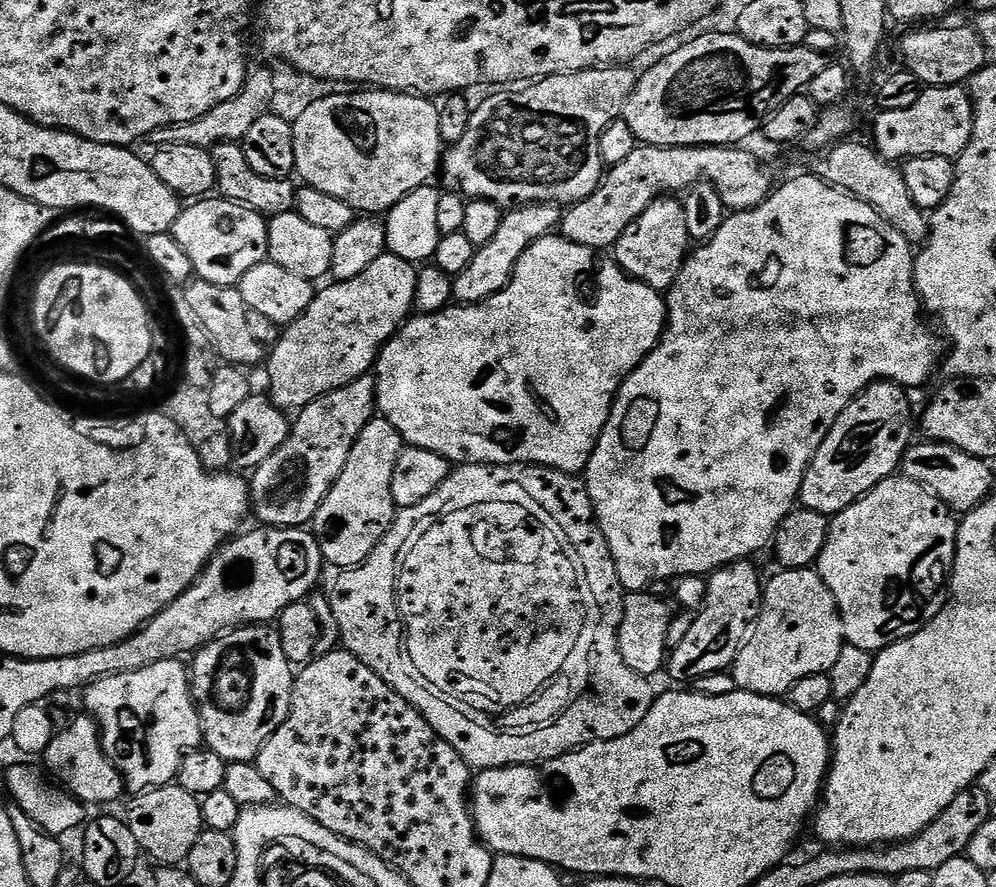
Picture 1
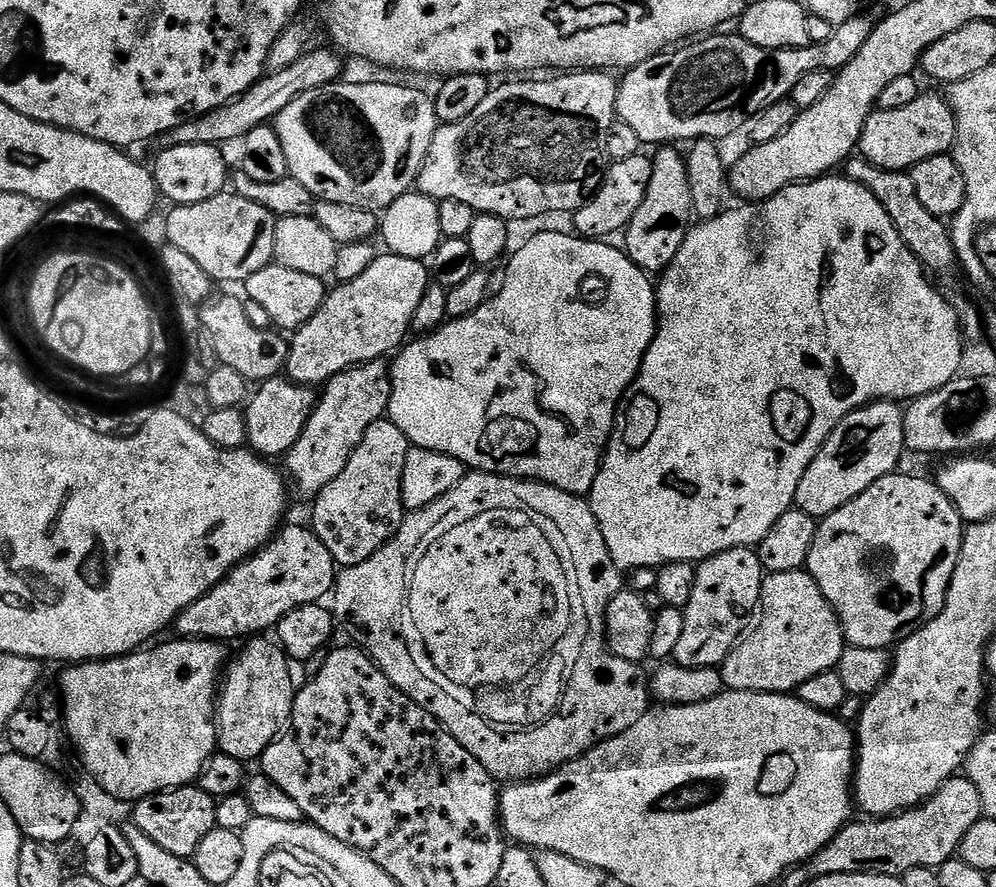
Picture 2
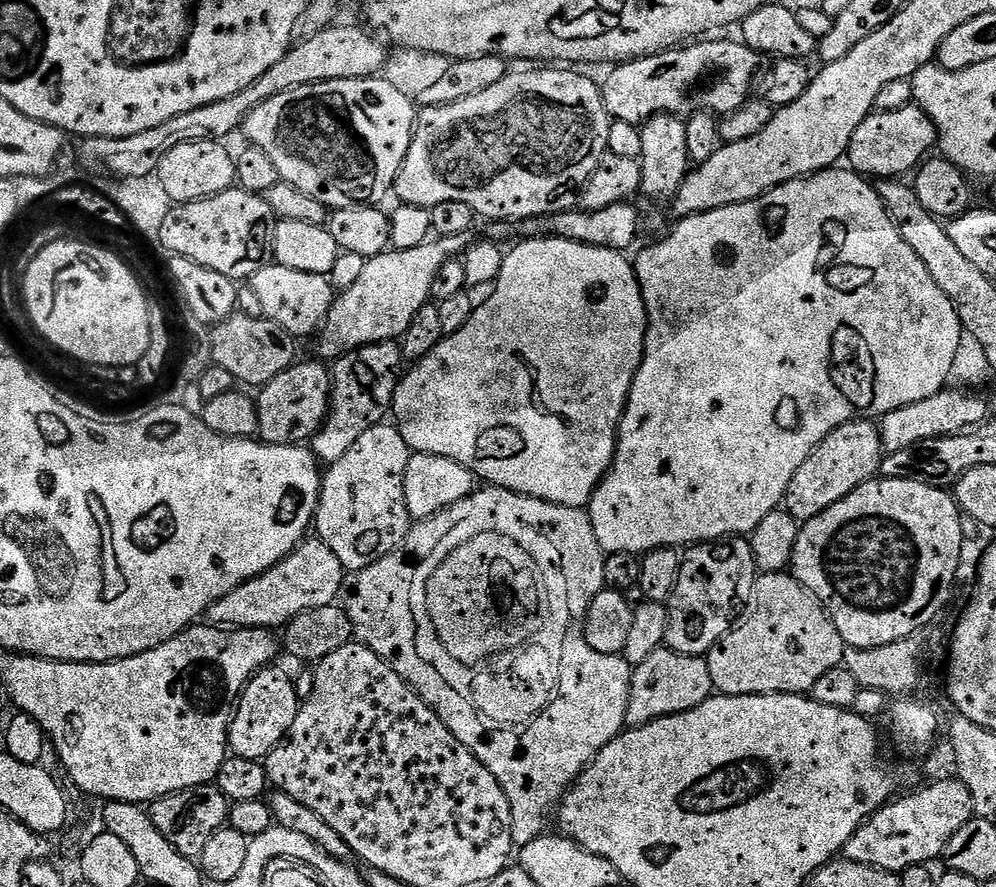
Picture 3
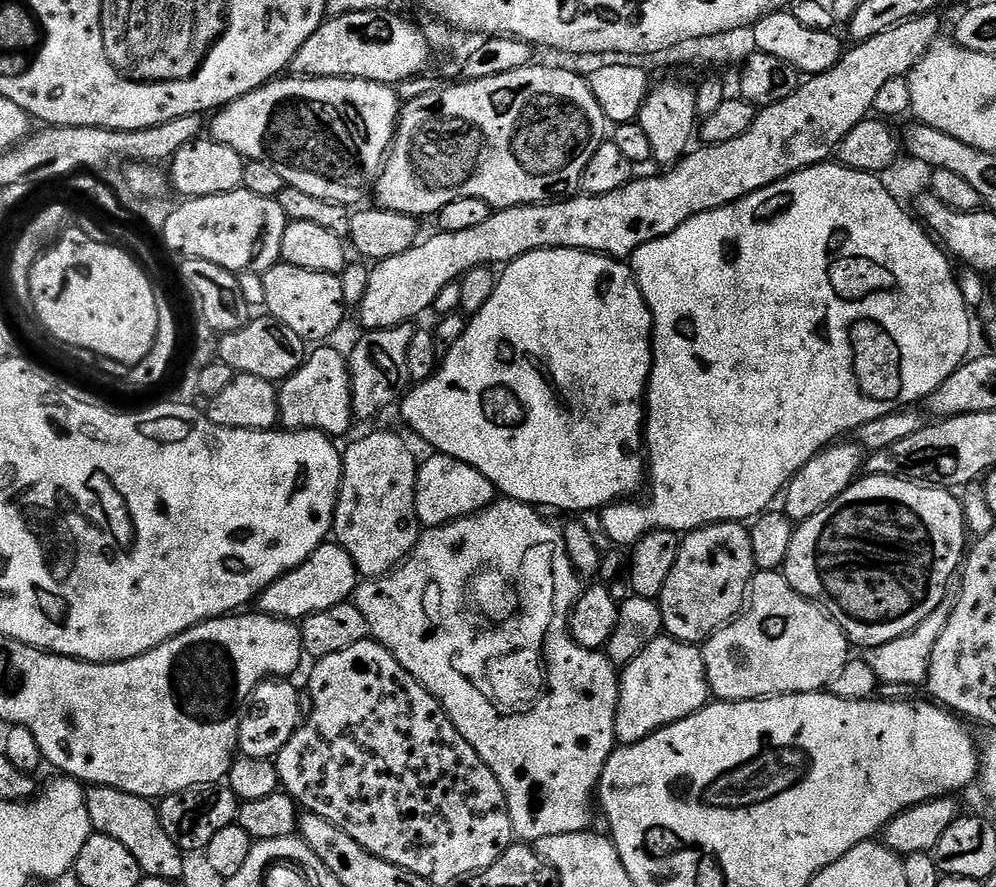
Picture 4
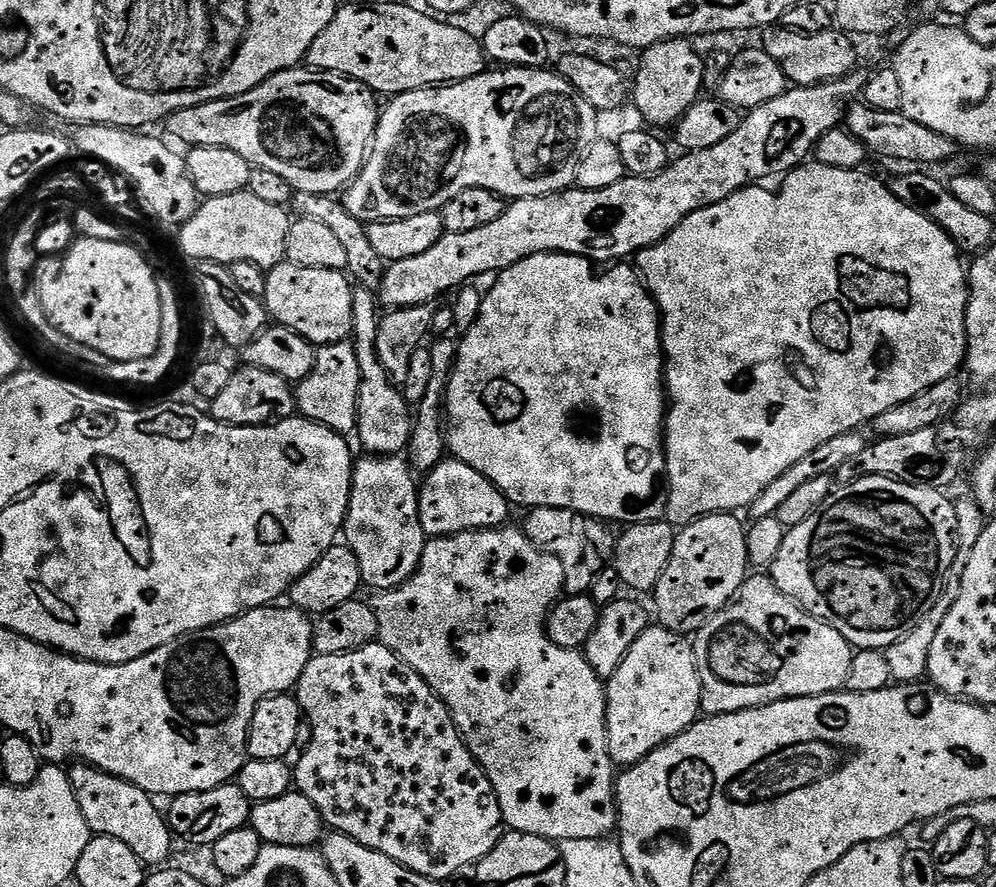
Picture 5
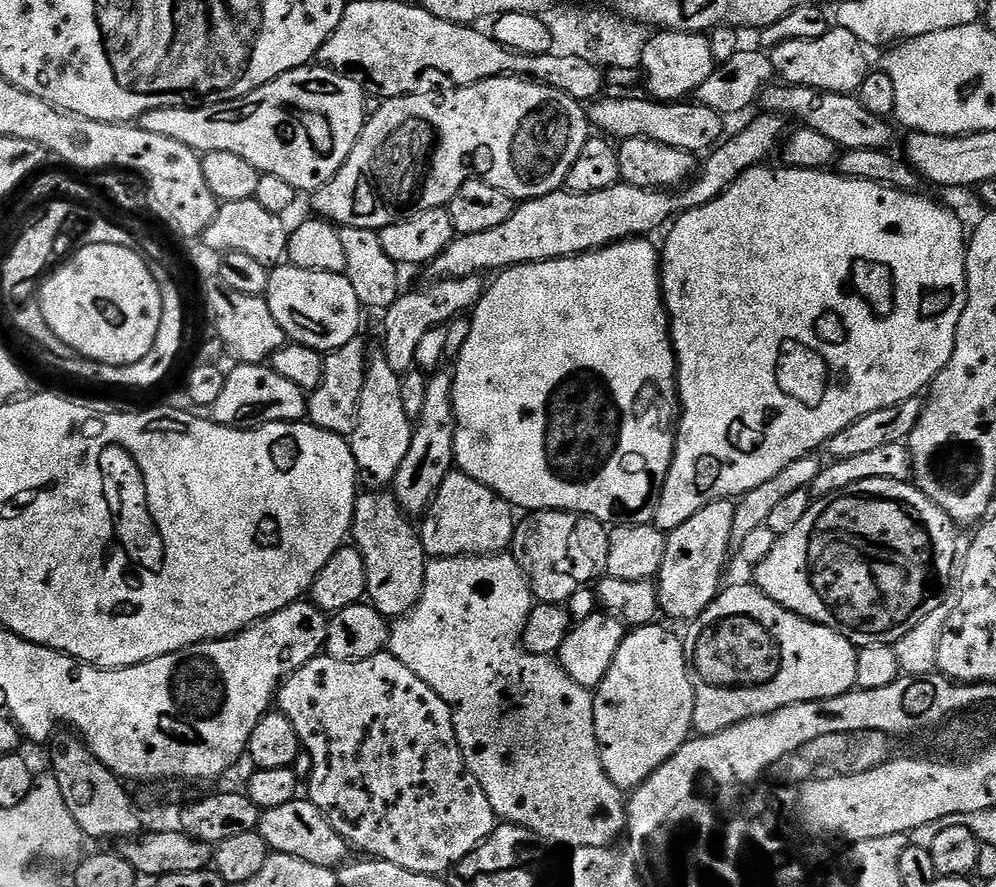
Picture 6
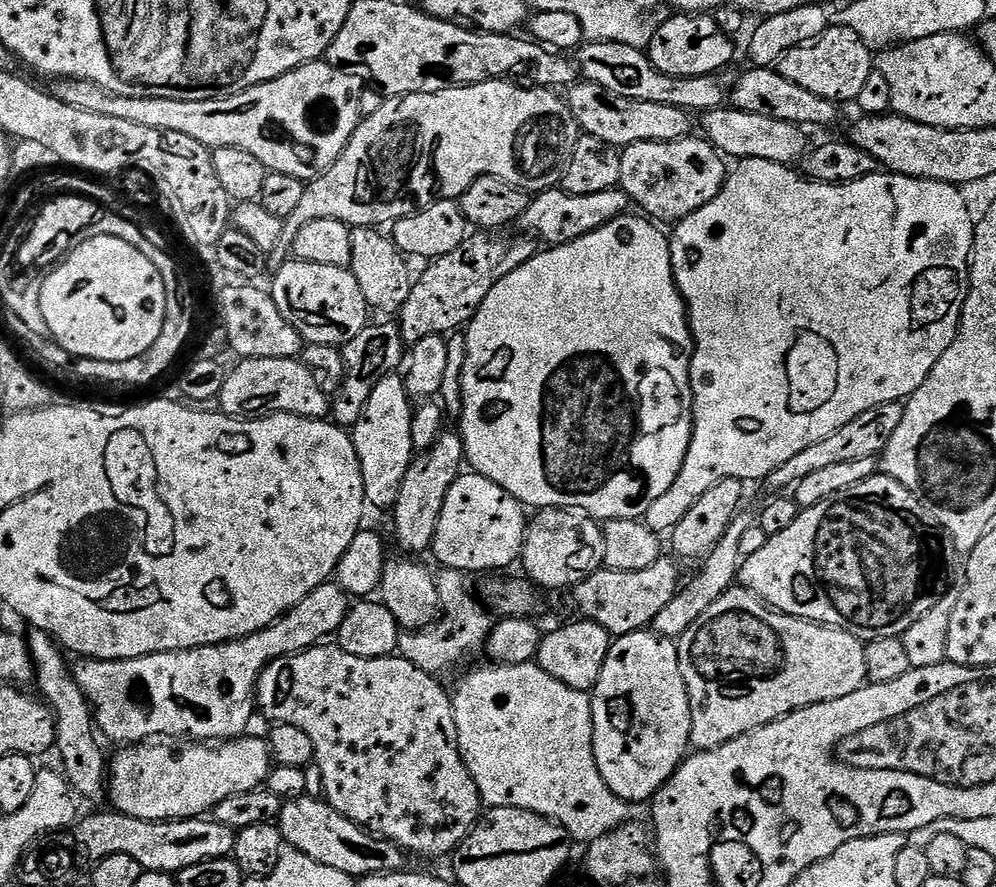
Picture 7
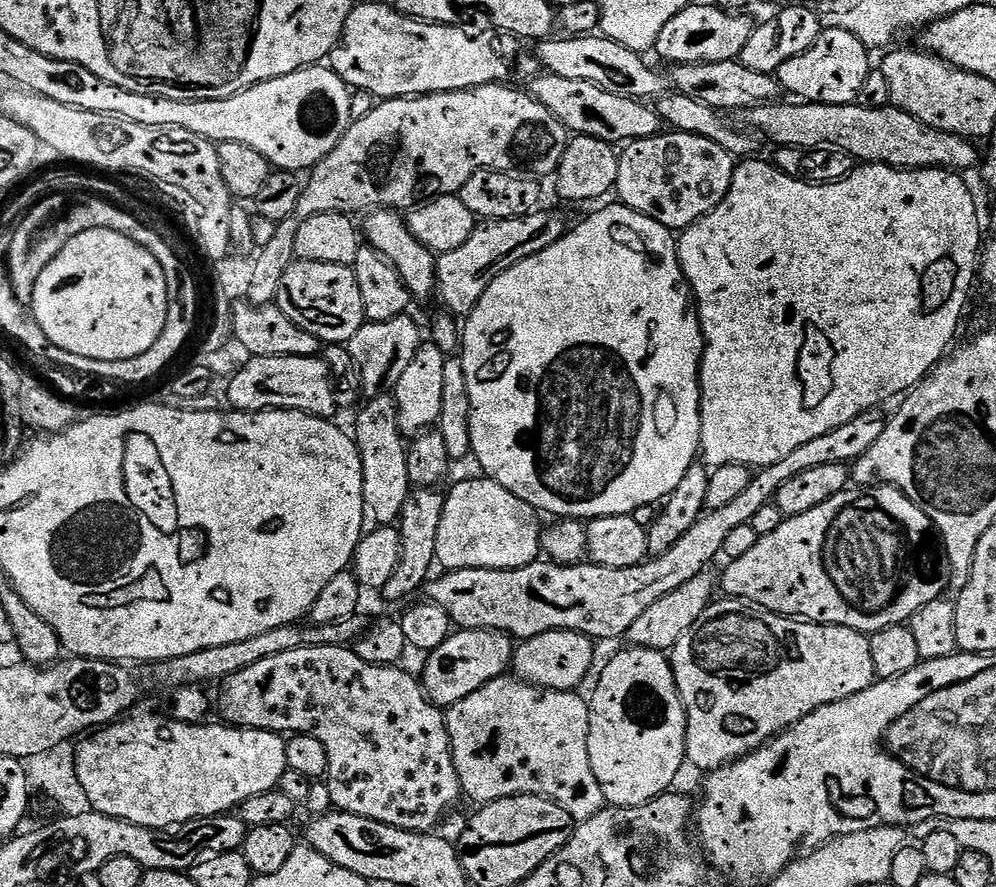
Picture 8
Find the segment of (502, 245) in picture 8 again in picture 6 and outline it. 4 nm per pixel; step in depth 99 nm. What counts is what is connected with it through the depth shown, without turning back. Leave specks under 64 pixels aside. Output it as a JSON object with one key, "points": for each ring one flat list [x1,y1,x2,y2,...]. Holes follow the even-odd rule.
{"points":[[479,275,450,276,436,278,425,288,416,288,413,292,405,291,383,313,384,316,384,348,382,354,390,362,390,366,401,374,413,371,418,354,418,342,422,342,422,334,447,325,458,316,471,313,476,307,486,287]]}

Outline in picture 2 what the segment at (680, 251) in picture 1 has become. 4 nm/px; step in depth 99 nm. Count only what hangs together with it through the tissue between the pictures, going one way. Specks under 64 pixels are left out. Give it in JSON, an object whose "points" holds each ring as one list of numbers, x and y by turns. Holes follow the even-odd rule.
{"points":[[664,146,652,160,650,186,642,198,642,206,634,214,626,231,623,233,623,247,628,256,639,268,649,274,659,274,674,262,682,242,689,234,693,223,692,203,690,202,690,178,685,157,676,153,672,146]]}

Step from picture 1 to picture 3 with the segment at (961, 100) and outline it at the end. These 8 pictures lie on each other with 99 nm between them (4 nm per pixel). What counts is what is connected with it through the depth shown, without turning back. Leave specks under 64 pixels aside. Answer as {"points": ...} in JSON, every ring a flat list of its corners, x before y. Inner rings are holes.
{"points":[[913,102,902,110,873,111,872,115,867,116,862,126,854,130,854,138,850,138,846,160,851,171,865,178,900,178,905,175,903,172,911,173,937,144,934,122,920,109,919,104]]}

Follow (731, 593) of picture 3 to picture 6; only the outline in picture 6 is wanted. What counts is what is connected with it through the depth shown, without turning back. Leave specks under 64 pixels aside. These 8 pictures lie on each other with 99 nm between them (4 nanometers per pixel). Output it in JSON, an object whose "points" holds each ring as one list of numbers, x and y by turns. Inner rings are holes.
{"points":[[732,500,710,502,694,518,686,518,666,536,666,554,658,577,660,612,672,620,691,622,701,616,715,602,722,591,724,567,728,564,728,551,734,548,735,503]]}

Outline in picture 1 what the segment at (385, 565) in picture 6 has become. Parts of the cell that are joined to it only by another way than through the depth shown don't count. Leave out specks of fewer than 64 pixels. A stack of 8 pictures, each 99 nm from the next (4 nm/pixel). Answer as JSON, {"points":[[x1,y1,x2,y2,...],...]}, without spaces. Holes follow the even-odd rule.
{"points":[[373,418,366,430,358,434,354,450,350,450,350,458,342,466,342,474,338,474,310,525,320,553,336,570,358,567,391,530,398,509,390,482,394,482,394,462,398,462,398,454,402,454,405,446,400,432,383,418]]}

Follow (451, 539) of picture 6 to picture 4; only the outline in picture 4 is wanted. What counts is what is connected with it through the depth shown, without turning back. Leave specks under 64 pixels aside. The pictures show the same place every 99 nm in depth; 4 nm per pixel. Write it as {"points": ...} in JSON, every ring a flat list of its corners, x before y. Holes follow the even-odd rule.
{"points":[[428,454,419,461,416,469,416,516,425,529,437,528,467,516,473,516,483,508,489,508,497,499,495,486,474,466,462,462,458,458]]}

